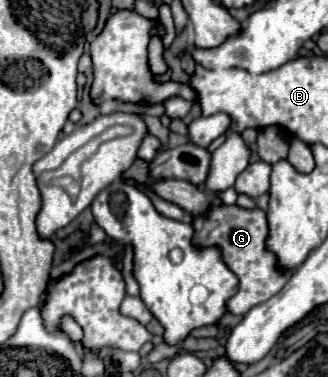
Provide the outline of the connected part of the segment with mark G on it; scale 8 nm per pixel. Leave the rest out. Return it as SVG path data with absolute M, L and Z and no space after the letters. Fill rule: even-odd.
M214 205L208 215L202 215L198 219L192 219L194 225L194 243L198 247L208 247L208 245L220 245L222 249L222 259L224 263L232 269L232 273L238 277L238 293L228 299L226 307L234 315L244 315L250 311L250 307L268 301L274 297L284 285L290 273L280 273L276 267L274 253L266 251L264 241L266 241L266 213L262 209L246 211L238 205Z

